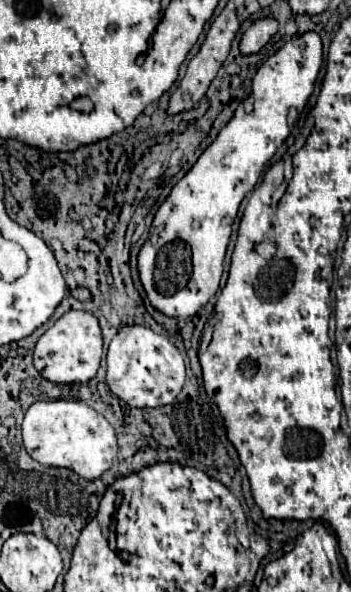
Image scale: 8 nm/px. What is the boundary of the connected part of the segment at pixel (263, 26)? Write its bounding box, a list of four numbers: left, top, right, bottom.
[240,18,278,54]

